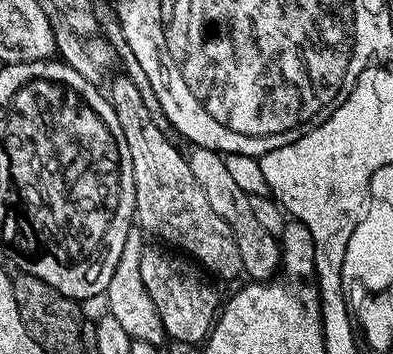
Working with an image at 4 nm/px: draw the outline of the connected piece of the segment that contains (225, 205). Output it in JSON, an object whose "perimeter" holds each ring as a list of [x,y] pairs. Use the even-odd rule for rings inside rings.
{"perimeter":[[[190,146],[187,151],[189,168],[195,173],[195,181],[199,181],[199,189],[203,189],[211,209],[231,225],[231,233],[235,237],[235,245],[239,245],[239,261],[244,274],[253,281],[269,281],[281,269],[281,245],[278,236],[267,233],[266,227],[257,220],[251,209],[250,192],[241,188],[233,171],[224,163],[222,152],[212,151],[206,147]]]}

